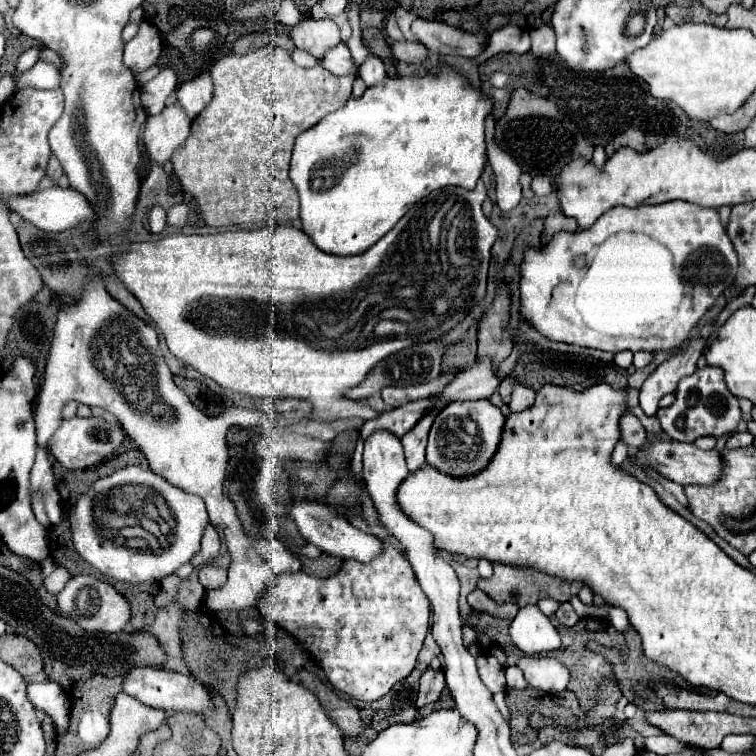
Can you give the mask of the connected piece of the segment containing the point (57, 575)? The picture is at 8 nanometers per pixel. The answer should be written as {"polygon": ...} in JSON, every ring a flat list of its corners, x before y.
{"polygon":[[57,567,49,577,45,577,45,587,49,593,59,595,59,591,65,587,65,583,71,579,69,571,65,567]]}

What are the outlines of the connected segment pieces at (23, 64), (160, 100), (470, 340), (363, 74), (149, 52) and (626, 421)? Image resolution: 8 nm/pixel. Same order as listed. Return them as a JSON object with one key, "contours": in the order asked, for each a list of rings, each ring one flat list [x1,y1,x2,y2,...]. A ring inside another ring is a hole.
{"contours":[[[33,47,33,49,27,49,27,51,25,51,25,53,19,57,19,61,17,61,17,69,15,69,15,73,13,73,15,85,17,77,19,77,23,71,31,69,31,67,37,63,37,59,39,59,39,53,41,53,41,49,39,49,39,47]],[[165,67,155,79,141,85,141,103,147,115,157,115,165,107,165,99,177,87,177,75,171,67]],[[469,327,461,341,457,341,455,345,449,345,447,347,443,371,449,371,449,369,465,369,475,359,477,359,477,329,475,327]],[[369,53,369,57,359,65,359,77,365,81,367,87,381,83,387,77,385,67,383,67,383,61,377,55]],[[145,21,141,25,139,35,125,45,123,63,133,73,141,73,141,71,153,67,159,61,159,55,161,55,161,37,159,37,159,31]],[[633,413,621,415,621,419,619,419,619,429,621,429,619,441,623,441,629,449,637,449,637,447,641,447,641,445,647,443,645,427,641,425,641,421,639,421]]]}

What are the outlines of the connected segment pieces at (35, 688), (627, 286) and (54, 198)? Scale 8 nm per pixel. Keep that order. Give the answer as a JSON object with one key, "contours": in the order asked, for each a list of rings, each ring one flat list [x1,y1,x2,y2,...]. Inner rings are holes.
{"contours":[[[53,681,43,683,31,683,27,685,27,695,33,707,49,713,53,717,53,723,59,733,65,733,69,727,69,699,63,693,63,689]],[[669,201,663,205,641,205,637,209,629,207,615,207,607,213,603,213,597,223,589,229,579,229,573,233,559,231,551,237,551,241,541,247,533,249,527,247,523,263,521,263,521,319,529,323,535,331,539,331,549,341,561,341,569,345,589,347,589,349,601,349,601,351,673,351,677,349,691,333,691,329,697,325,697,321,709,311,709,307,717,301,717,297,735,283,735,271,737,271,737,255,733,249,731,239,725,233,725,227,719,219,719,213,715,209,705,209,687,201]],[[49,187,45,191,35,191,35,193,29,193,29,195,15,195,15,197,9,197,7,201,7,209,11,213,17,213,21,217,25,217,29,223,33,223,35,227,43,229,43,231,65,231,65,229,71,229,75,227,77,223,83,223,83,221,91,221,93,219,93,213,91,213,91,207,87,203,87,199,83,199,83,195,79,195,77,191,73,191,71,187]]]}

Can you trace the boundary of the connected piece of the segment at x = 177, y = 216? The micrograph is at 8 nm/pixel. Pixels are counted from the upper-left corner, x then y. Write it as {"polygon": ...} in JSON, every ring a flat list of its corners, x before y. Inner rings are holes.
{"polygon":[[178,204,167,209,167,225,175,225,175,227,183,227,189,225,190,208,186,204]]}

